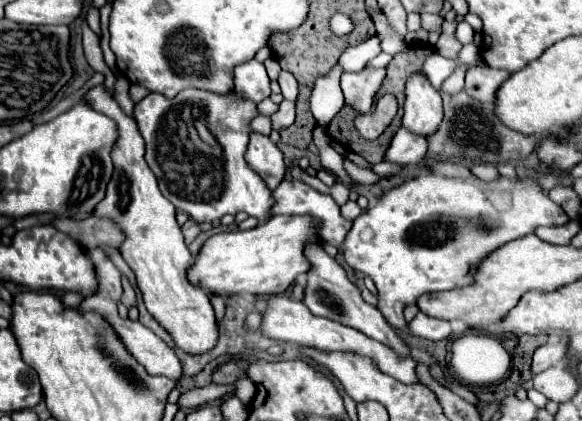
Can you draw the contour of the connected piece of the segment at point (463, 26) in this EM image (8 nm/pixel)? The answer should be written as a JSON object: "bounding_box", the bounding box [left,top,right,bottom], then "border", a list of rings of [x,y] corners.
{"bounding_box":[455,20,475,45],"border":[[[465,20],[458,22],[455,36],[462,45],[472,42],[474,39],[474,34],[475,31],[468,23],[465,22]]]}

